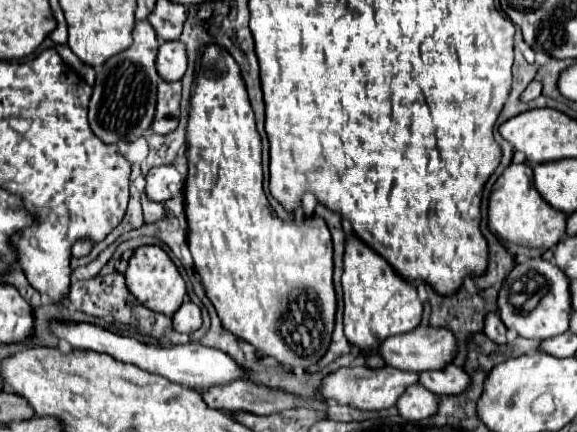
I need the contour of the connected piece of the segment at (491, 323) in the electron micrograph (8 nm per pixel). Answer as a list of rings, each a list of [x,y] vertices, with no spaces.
[[[490,310],[484,318],[484,334],[492,340],[496,340],[498,344],[504,344],[506,342],[506,326],[504,322],[500,320],[498,312],[496,310]]]

